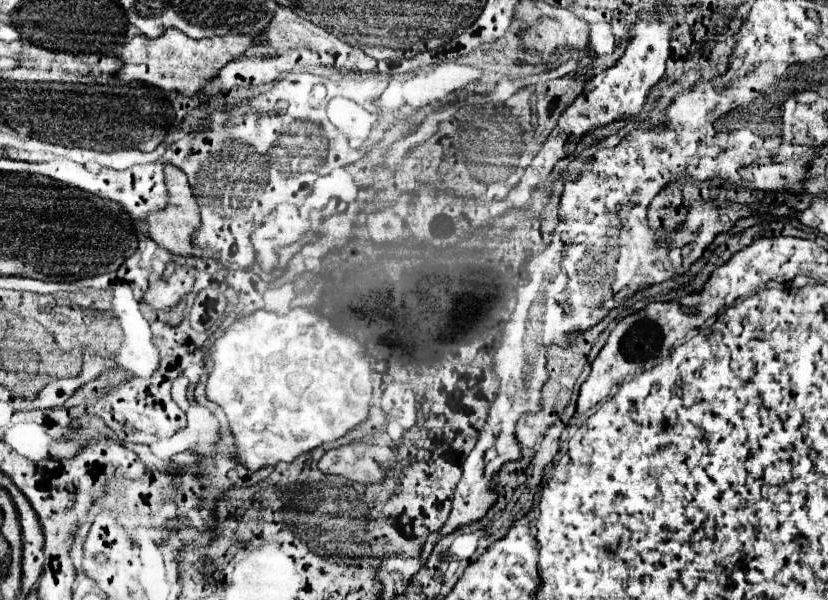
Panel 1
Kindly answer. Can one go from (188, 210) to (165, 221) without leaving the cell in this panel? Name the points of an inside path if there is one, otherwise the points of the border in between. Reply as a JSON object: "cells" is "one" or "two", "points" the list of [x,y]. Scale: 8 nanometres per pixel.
{"cells":"one","points":[[179,219]]}

